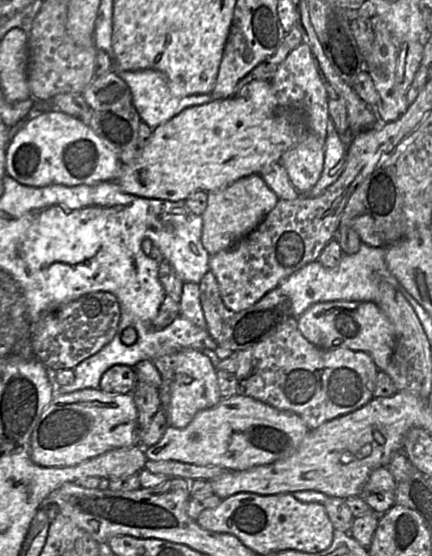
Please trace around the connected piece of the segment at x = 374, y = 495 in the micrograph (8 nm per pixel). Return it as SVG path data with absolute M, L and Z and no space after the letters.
M379 467L372 471L359 497L374 514L381 515L395 504L396 485L387 467Z

